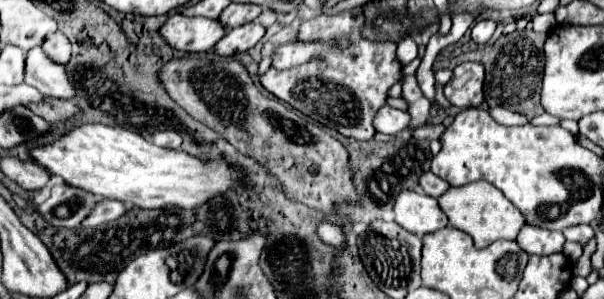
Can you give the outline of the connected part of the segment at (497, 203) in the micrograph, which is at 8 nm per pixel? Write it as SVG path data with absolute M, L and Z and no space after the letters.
M488 181L468 183L464 187L450 187L438 199L438 203L440 209L448 215L452 227L468 233L478 249L484 249L498 239L516 239L518 231L526 223L524 215L504 197L502 191L496 191L496 187L488 185Z

